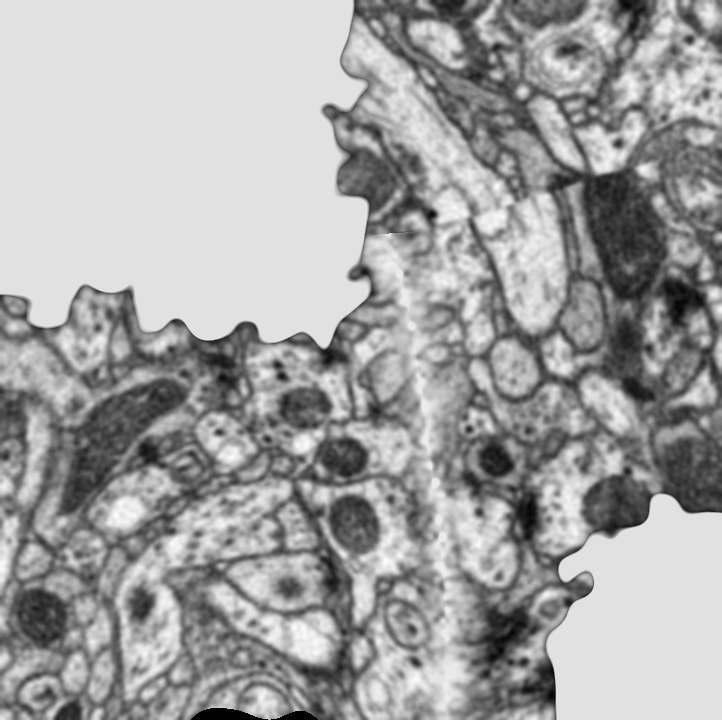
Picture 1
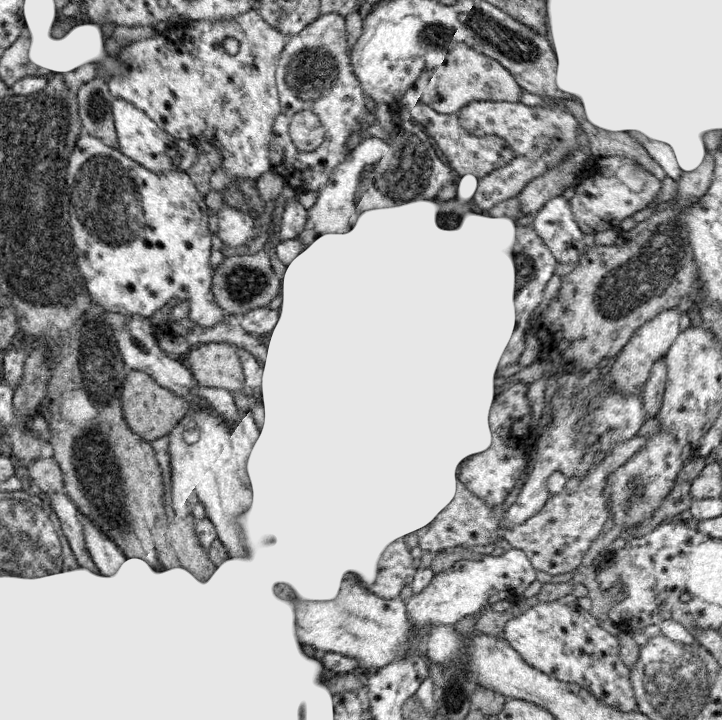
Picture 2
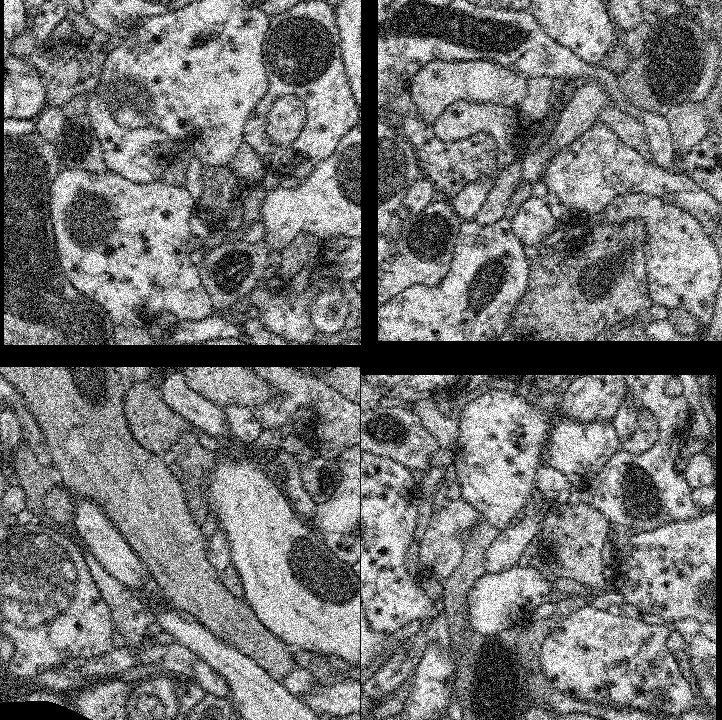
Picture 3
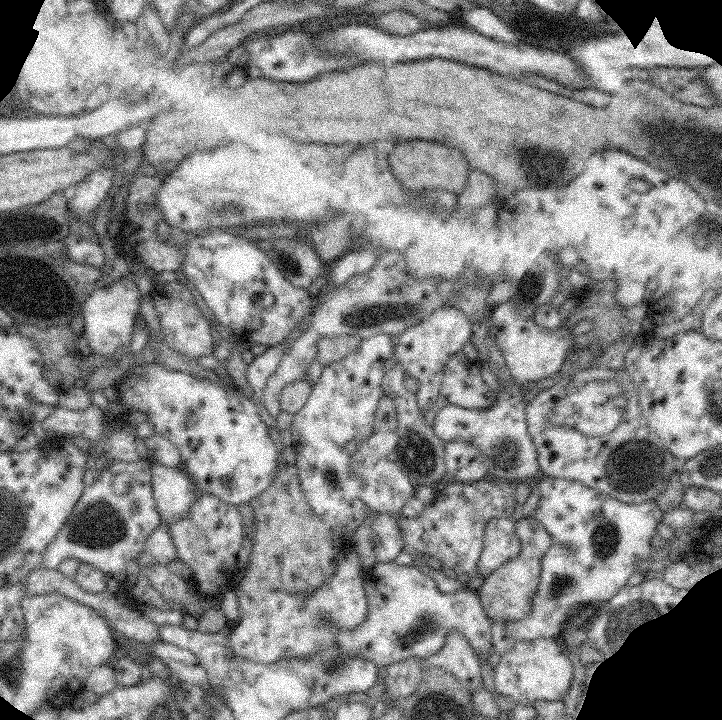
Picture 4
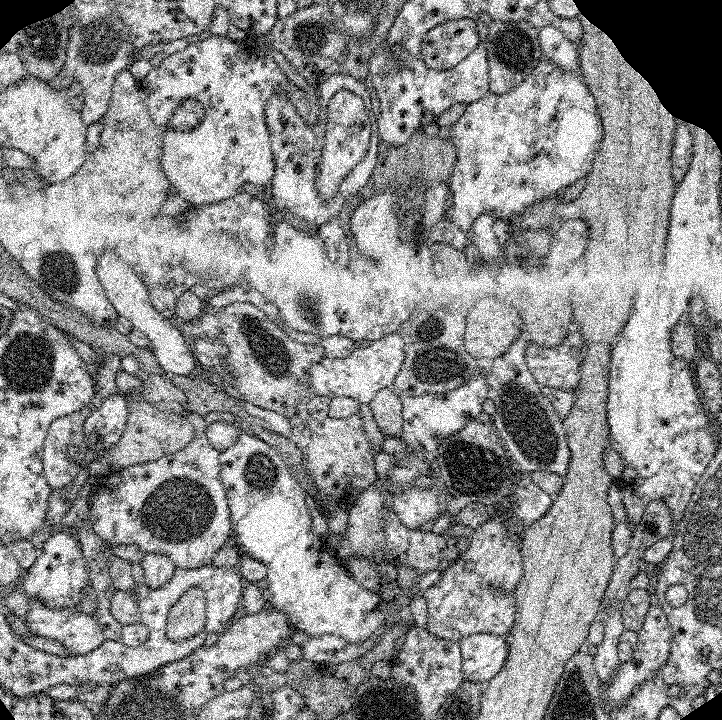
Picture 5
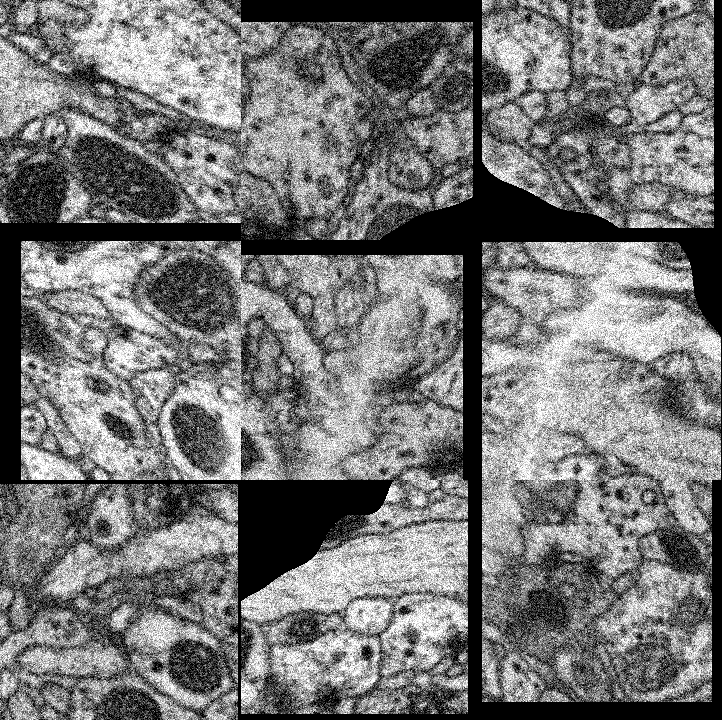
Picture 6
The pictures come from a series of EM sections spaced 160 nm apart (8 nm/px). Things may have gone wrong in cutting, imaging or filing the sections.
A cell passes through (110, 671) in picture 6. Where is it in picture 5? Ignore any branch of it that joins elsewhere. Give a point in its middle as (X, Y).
(187, 620)

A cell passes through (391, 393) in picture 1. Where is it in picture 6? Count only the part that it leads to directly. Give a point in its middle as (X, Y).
(75, 301)

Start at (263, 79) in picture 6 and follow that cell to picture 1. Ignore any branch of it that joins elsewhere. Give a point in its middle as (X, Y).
(309, 640)

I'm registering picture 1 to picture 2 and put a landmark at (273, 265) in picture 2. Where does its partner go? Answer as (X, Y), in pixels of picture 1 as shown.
(461, 473)

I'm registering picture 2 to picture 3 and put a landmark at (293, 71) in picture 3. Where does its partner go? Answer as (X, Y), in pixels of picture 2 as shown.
(302, 93)

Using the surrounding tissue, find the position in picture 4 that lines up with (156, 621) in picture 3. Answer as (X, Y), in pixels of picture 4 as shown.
(244, 55)

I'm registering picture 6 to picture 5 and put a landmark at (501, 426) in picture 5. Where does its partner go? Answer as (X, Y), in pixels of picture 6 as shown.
(93, 193)

